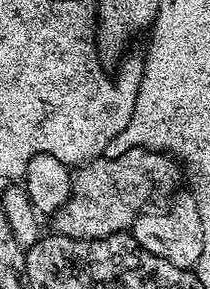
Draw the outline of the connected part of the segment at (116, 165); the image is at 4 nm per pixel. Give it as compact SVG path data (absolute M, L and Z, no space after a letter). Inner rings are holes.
M132 148L118 156L98 158L82 164L73 172L73 189L67 202L55 214L57 220L56 235L75 238L76 240L98 240L116 236L132 229L133 221L150 207L149 199L156 192L165 192L168 188L176 189L181 180L182 169L174 157L164 152L153 152L149 148Z

